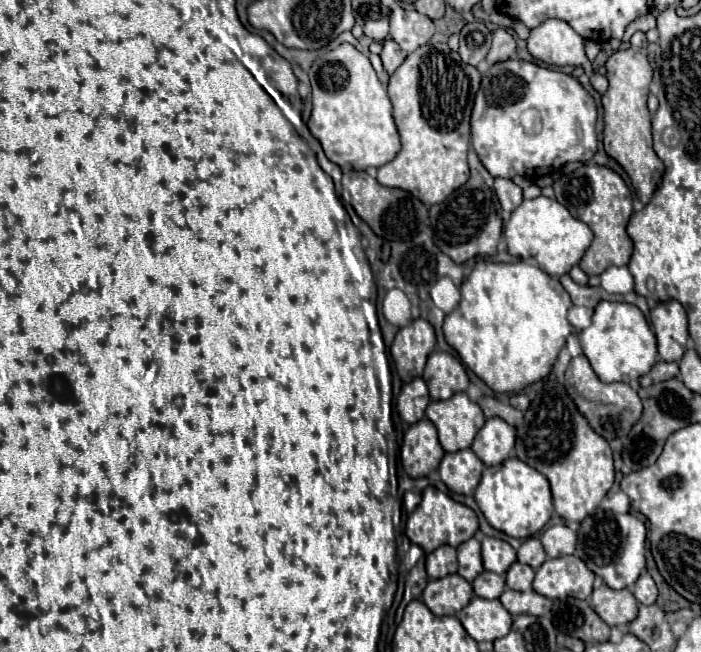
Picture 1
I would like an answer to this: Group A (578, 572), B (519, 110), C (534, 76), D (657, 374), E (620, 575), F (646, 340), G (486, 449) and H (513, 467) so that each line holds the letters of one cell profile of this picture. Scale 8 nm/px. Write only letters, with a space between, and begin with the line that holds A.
A
B C
D
E
F
G
H

